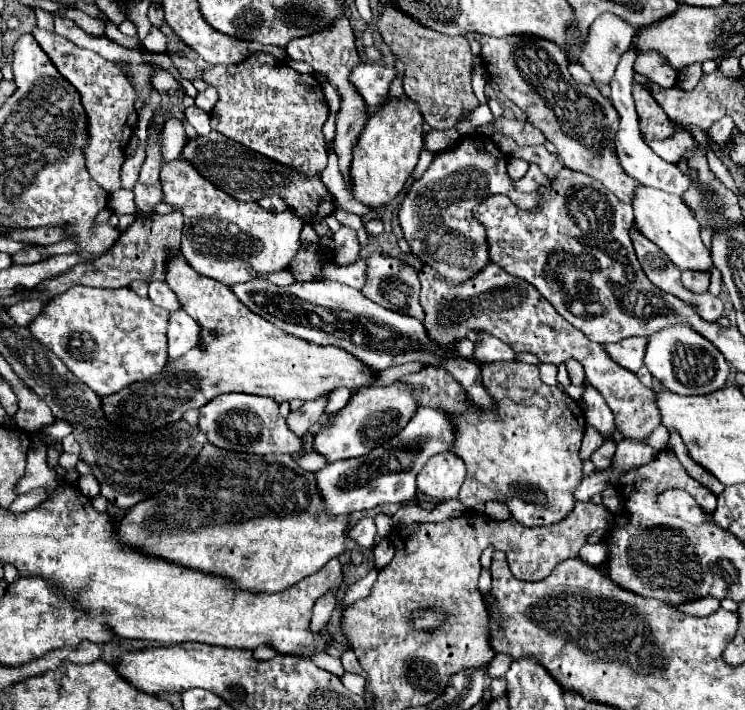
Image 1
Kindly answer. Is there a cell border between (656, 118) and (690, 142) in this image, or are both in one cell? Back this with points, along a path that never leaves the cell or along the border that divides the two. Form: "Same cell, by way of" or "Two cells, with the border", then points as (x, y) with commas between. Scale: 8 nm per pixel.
Two cells, with the border (647, 142), (650, 142), (651, 140), (666, 139), (666, 137), (669, 137), (671, 134), (673, 134), (675, 128)

